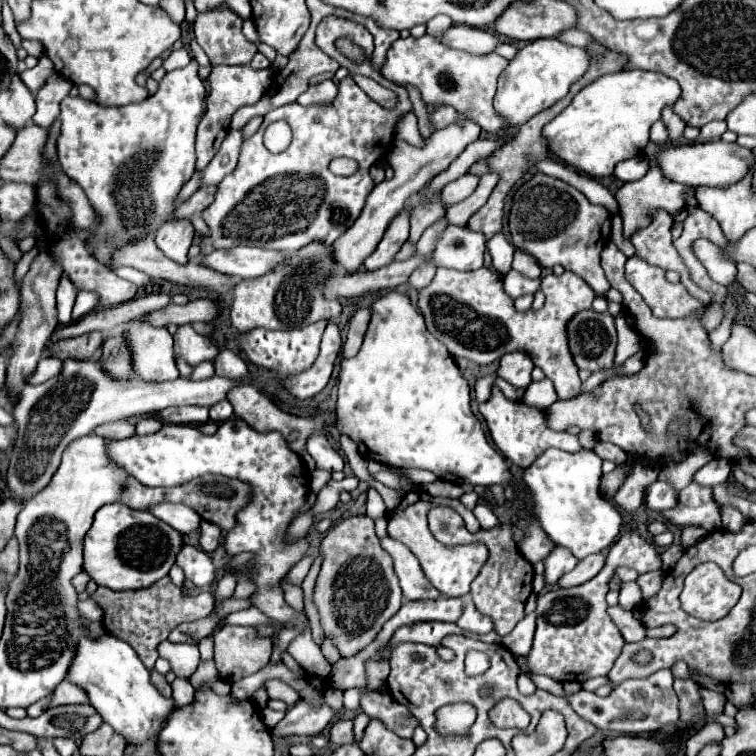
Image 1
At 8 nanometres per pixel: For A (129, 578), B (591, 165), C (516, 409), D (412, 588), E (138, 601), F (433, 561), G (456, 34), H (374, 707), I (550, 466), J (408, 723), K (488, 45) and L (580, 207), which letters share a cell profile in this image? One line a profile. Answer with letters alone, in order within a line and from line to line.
A
B
C
D
E
F
G K
H J
I
L

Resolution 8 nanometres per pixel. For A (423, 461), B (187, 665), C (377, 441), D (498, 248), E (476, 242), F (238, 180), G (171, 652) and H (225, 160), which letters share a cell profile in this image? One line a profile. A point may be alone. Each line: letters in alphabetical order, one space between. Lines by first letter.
A C
B G
D
E
F
H

